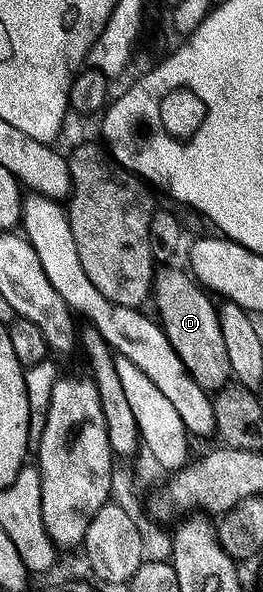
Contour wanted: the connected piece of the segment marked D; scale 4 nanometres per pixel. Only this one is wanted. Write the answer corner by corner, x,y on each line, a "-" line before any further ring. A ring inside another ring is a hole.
171,267
160,269
153,278
153,304
155,300
162,328
188,375
208,394
214,394
232,379
219,313
216,305
211,305
212,297
186,271
183,273

